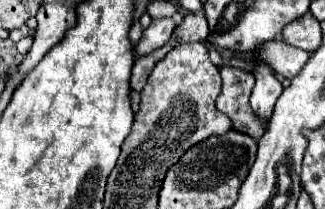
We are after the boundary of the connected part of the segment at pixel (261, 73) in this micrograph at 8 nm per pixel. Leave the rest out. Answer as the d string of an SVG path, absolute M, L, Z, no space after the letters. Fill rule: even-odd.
M256 64L254 76L256 76L256 86L252 90L250 104L252 104L252 110L256 112L256 116L262 120L264 128L268 128L274 104L276 104L278 96L282 94L282 84L274 78L274 72L264 64Z

